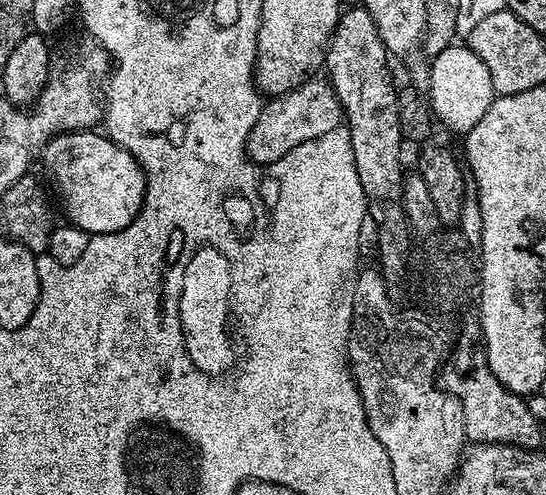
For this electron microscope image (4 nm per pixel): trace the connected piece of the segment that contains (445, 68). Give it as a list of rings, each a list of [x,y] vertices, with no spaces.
[[[452,44],[435,54],[429,62],[430,84],[427,100],[434,119],[451,132],[466,136],[475,124],[485,116],[496,97],[489,68],[482,63],[470,45]]]

